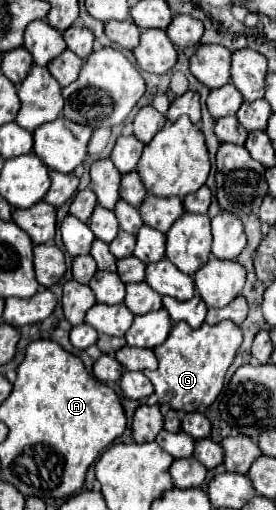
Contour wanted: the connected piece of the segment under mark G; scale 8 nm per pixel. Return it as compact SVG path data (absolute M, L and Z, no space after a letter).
M221 321L217 325L203 323L199 329L187 327L187 323L175 323L167 341L155 347L159 369L147 369L143 373L151 379L161 405L165 403L175 411L191 413L199 407L209 407L217 399L241 341L241 329L231 321Z

